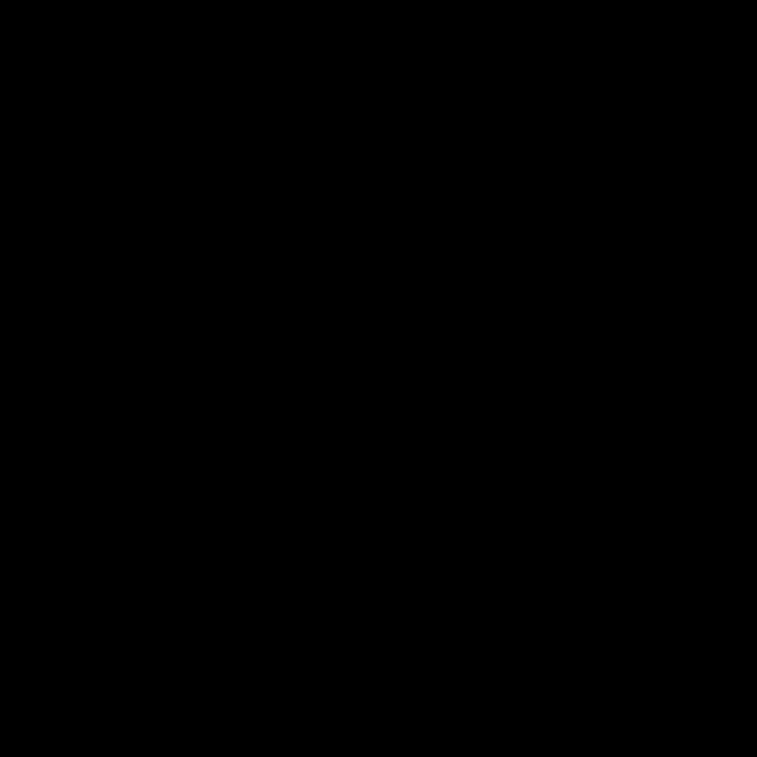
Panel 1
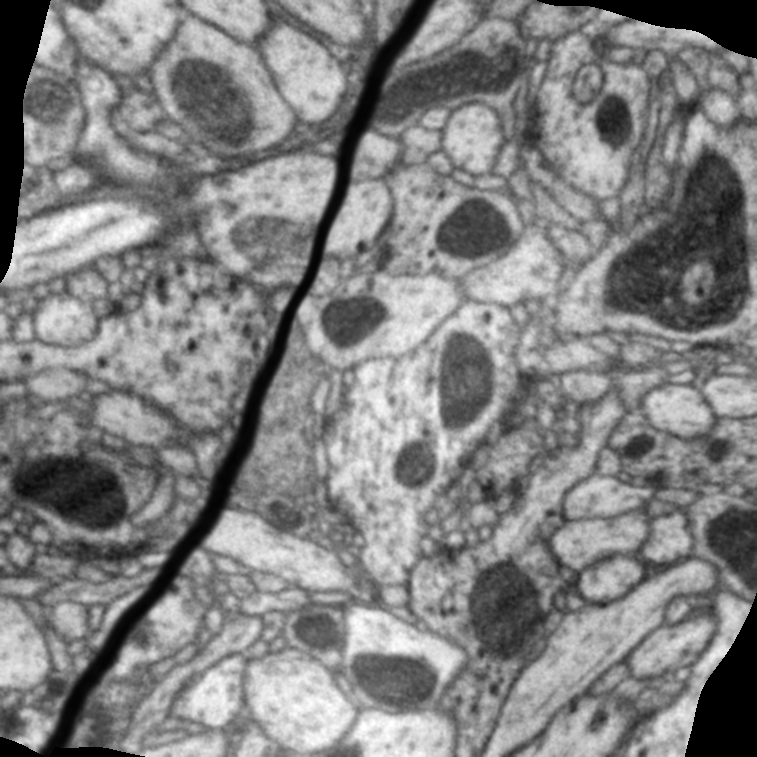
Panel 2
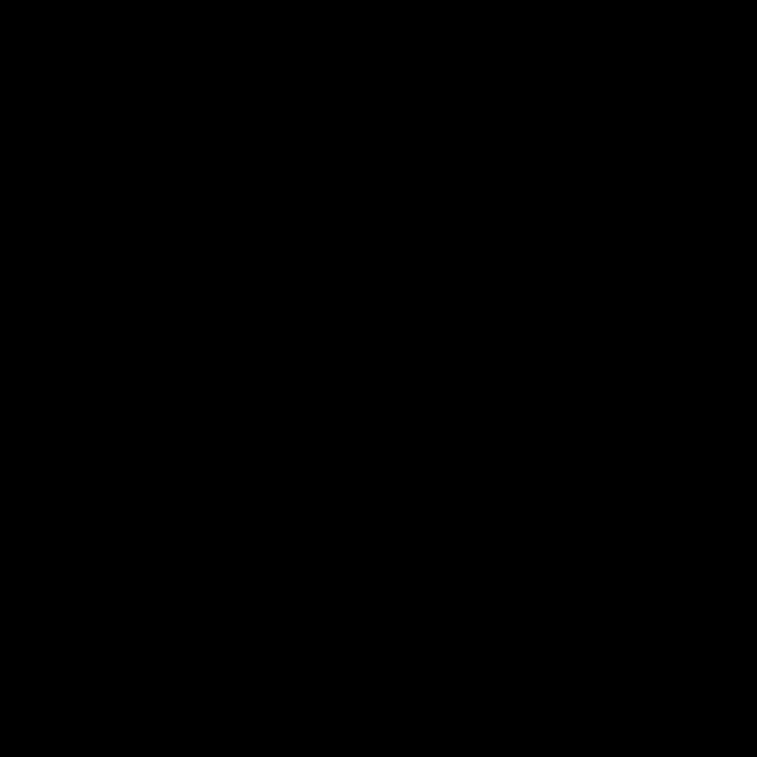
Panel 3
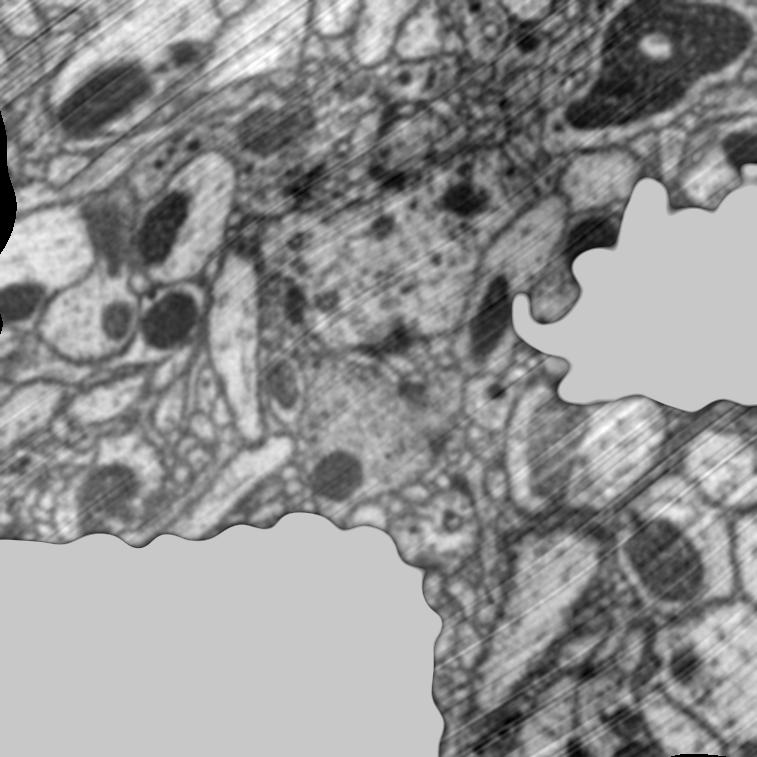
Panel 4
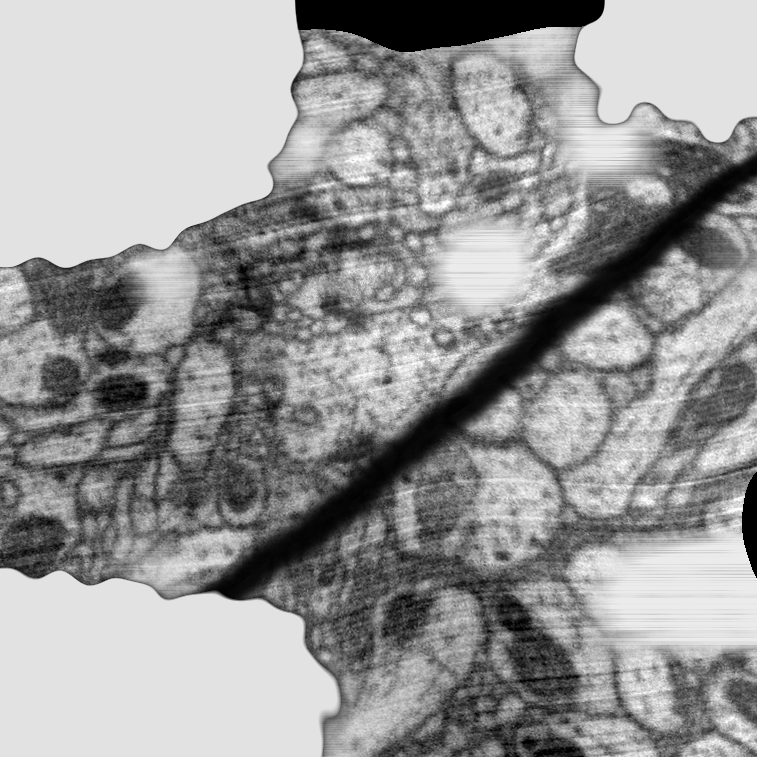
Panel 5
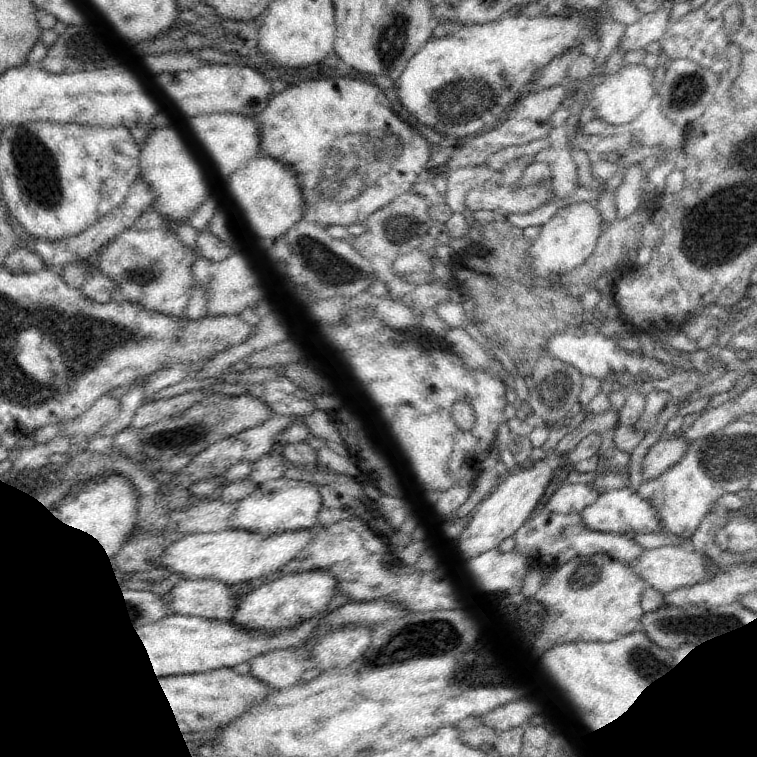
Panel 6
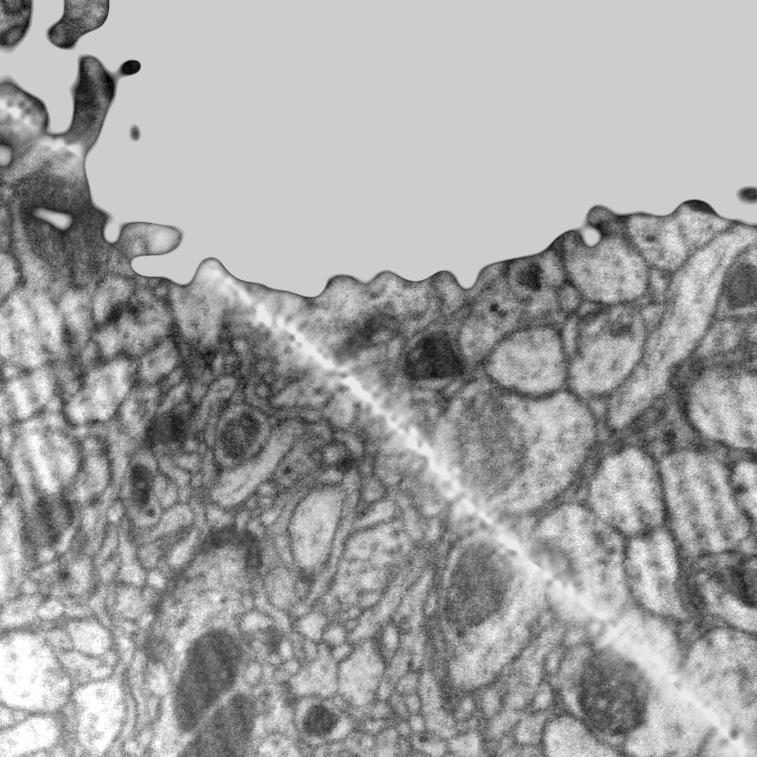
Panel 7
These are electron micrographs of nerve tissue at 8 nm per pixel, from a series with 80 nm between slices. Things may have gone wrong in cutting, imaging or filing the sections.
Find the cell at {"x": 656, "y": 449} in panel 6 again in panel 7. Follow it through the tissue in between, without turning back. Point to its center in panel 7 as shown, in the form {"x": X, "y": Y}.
{"x": 93, "y": 478}

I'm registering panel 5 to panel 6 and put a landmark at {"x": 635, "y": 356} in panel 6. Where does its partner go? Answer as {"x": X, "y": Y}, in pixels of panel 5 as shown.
{"x": 181, "y": 575}

